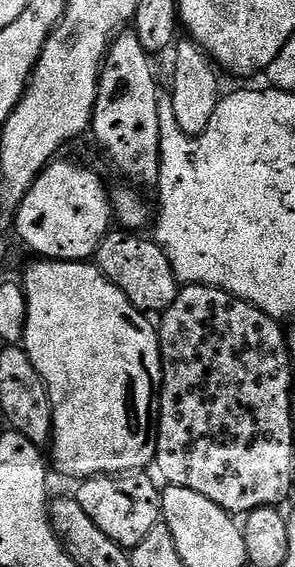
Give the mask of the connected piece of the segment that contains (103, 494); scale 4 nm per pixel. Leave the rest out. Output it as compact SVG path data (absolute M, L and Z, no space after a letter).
M141 470L120 472L117 476L90 476L81 479L77 483L80 485L77 486L76 492L74 491L74 499L78 506L82 506L82 510L86 510L86 515L94 521L94 526L98 526L98 530L102 530L102 534L106 534L110 542L118 542L118 546L126 550L136 548L138 542L142 542L142 538L146 538L146 534L150 534L150 530L154 530L154 526L162 520L162 492L159 487L156 489L157 481L152 481L148 474L147 471Z

